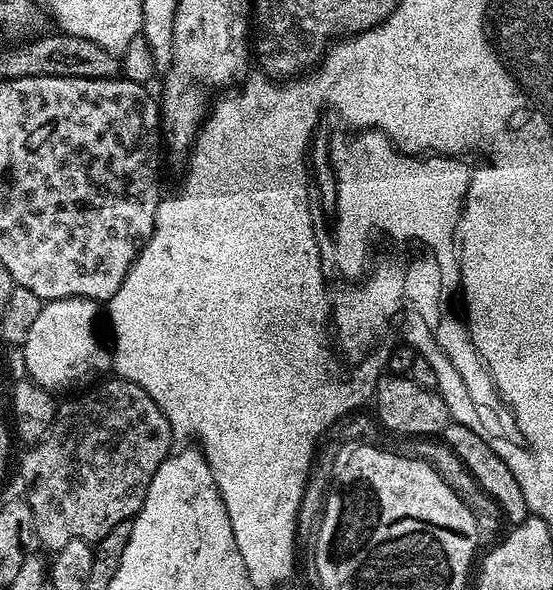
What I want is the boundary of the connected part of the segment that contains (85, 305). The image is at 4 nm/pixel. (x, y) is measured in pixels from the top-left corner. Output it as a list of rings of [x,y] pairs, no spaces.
[[[51,299],[43,302],[40,317],[36,317],[28,337],[20,345],[20,351],[26,358],[25,374],[31,383],[39,383],[45,391],[59,393],[70,391],[73,387],[85,388],[101,380],[107,374],[106,370],[111,370],[111,352],[94,332],[98,307],[99,304],[92,299]]]

